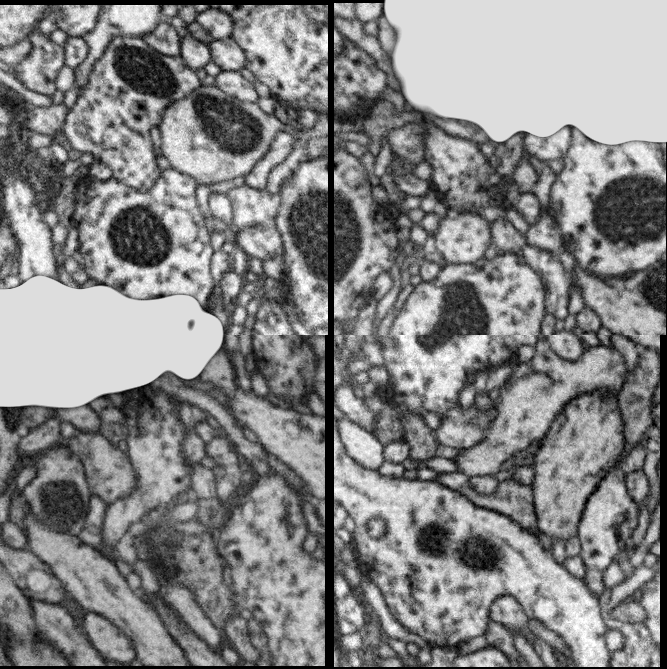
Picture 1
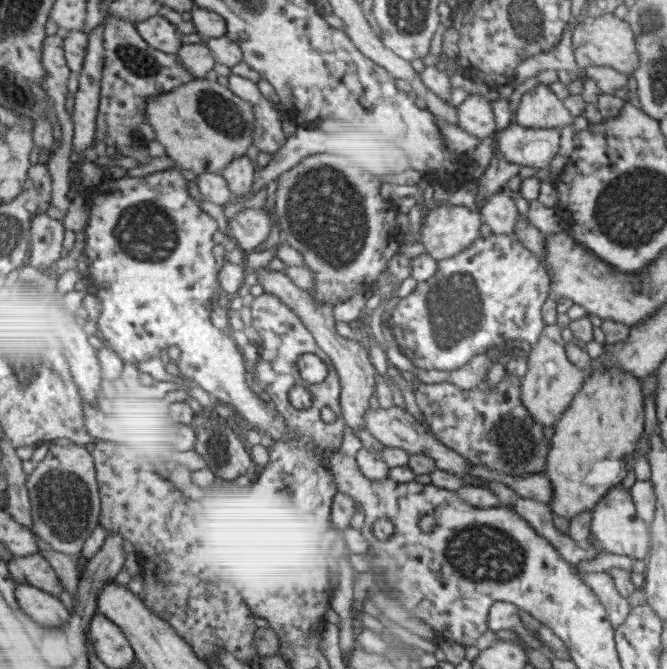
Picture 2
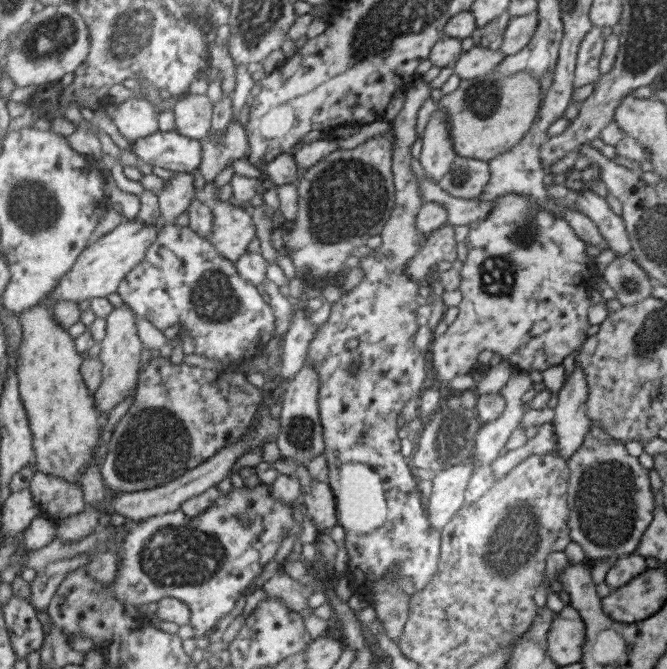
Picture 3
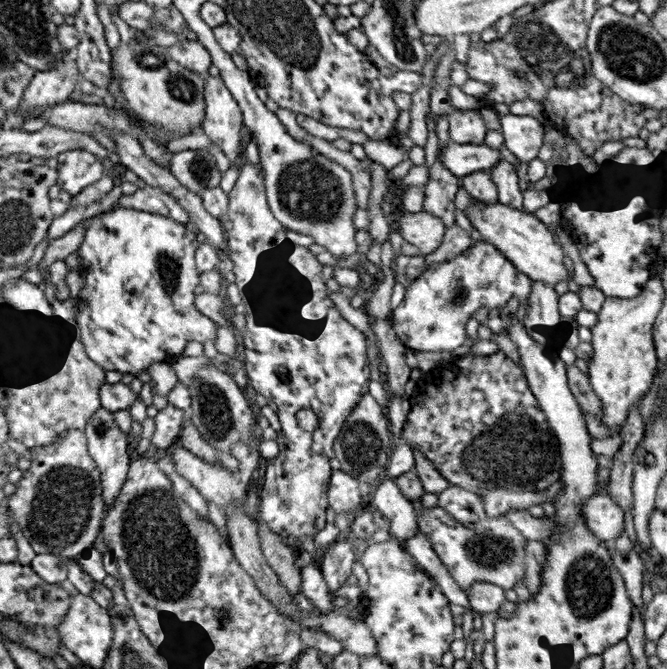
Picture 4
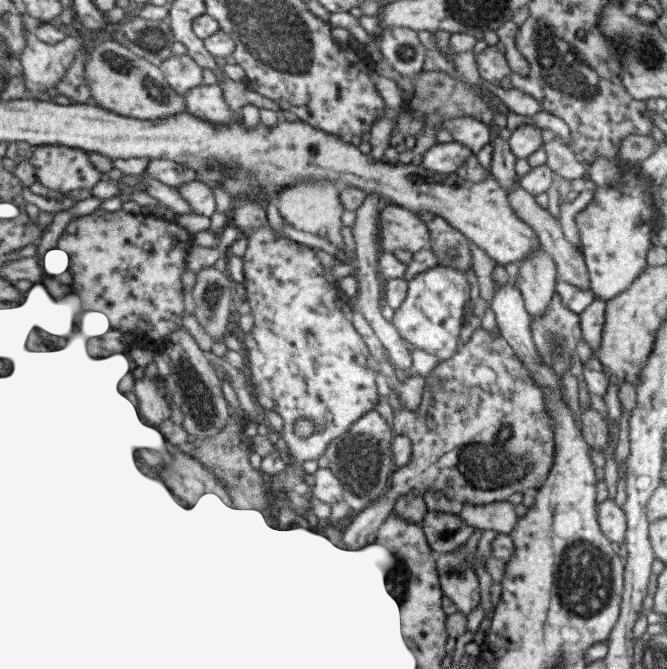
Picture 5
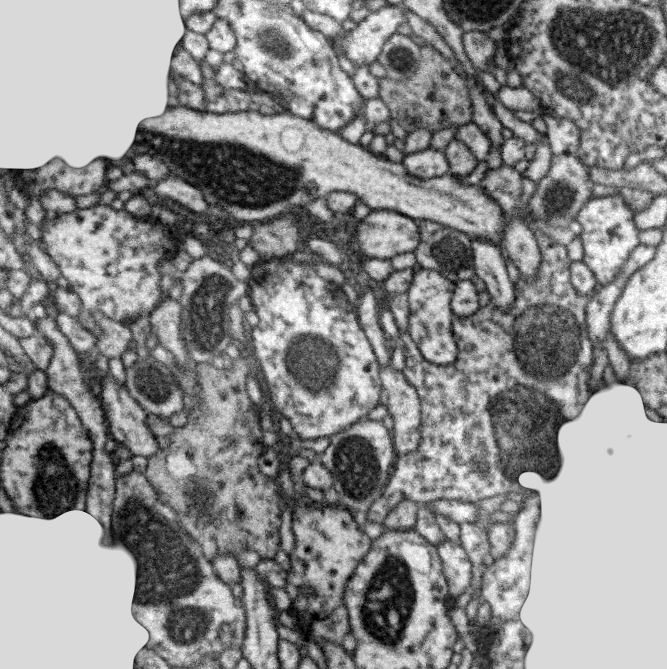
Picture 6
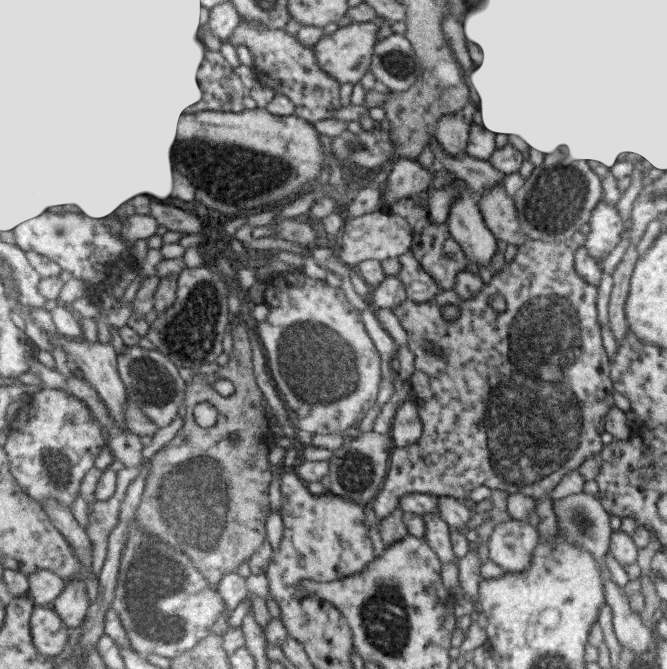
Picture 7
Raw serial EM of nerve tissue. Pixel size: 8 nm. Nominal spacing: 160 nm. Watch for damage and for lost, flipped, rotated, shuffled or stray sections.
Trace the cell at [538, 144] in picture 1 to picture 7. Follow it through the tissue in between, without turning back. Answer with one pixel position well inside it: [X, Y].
[405, 179]

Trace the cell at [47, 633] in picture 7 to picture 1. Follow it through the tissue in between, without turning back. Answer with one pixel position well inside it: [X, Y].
[114, 645]

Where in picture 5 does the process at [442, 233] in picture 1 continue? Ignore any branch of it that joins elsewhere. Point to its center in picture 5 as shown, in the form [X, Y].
[399, 230]

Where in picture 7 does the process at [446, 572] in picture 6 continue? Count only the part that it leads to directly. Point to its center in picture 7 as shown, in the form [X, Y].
[436, 531]

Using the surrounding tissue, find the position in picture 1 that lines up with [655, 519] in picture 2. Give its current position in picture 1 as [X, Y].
[648, 516]

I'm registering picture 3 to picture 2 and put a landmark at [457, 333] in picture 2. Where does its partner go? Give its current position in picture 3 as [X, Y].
[209, 333]

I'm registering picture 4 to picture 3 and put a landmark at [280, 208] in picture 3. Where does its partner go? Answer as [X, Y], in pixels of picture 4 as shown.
[387, 208]

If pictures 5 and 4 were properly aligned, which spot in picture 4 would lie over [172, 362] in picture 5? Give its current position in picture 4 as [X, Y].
[180, 360]

